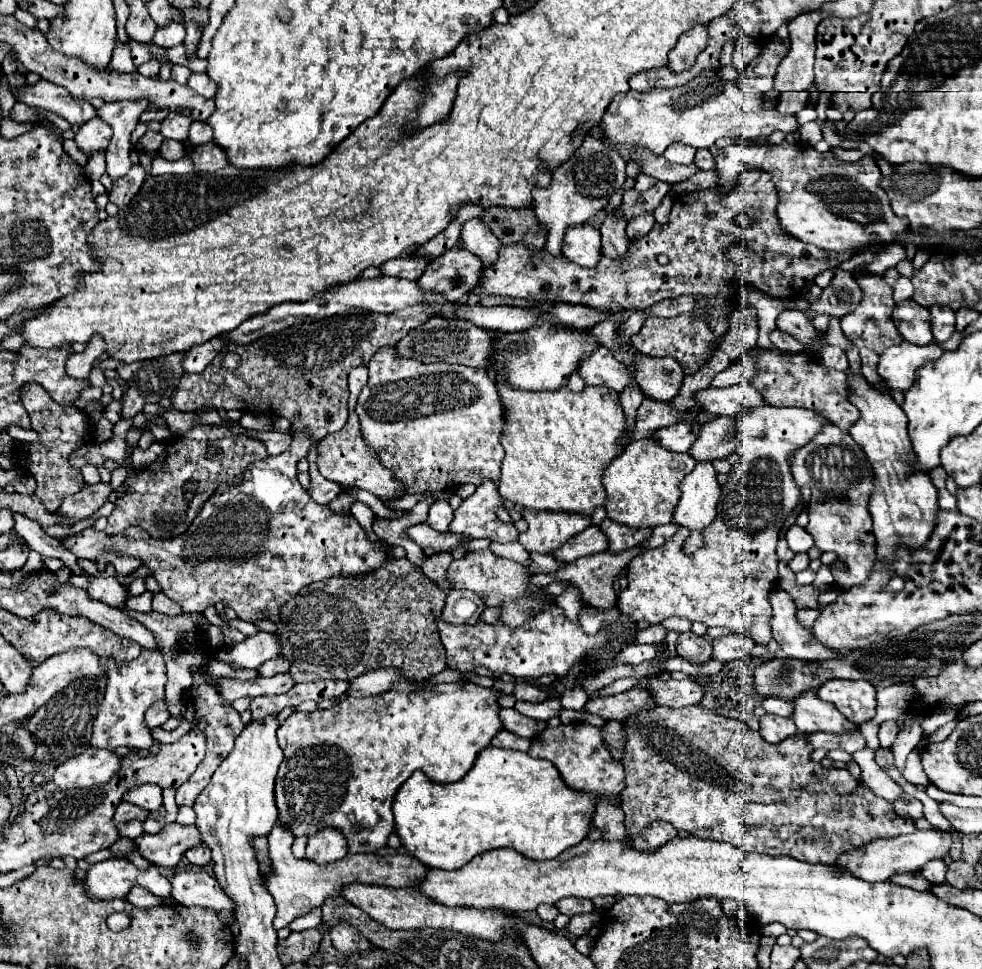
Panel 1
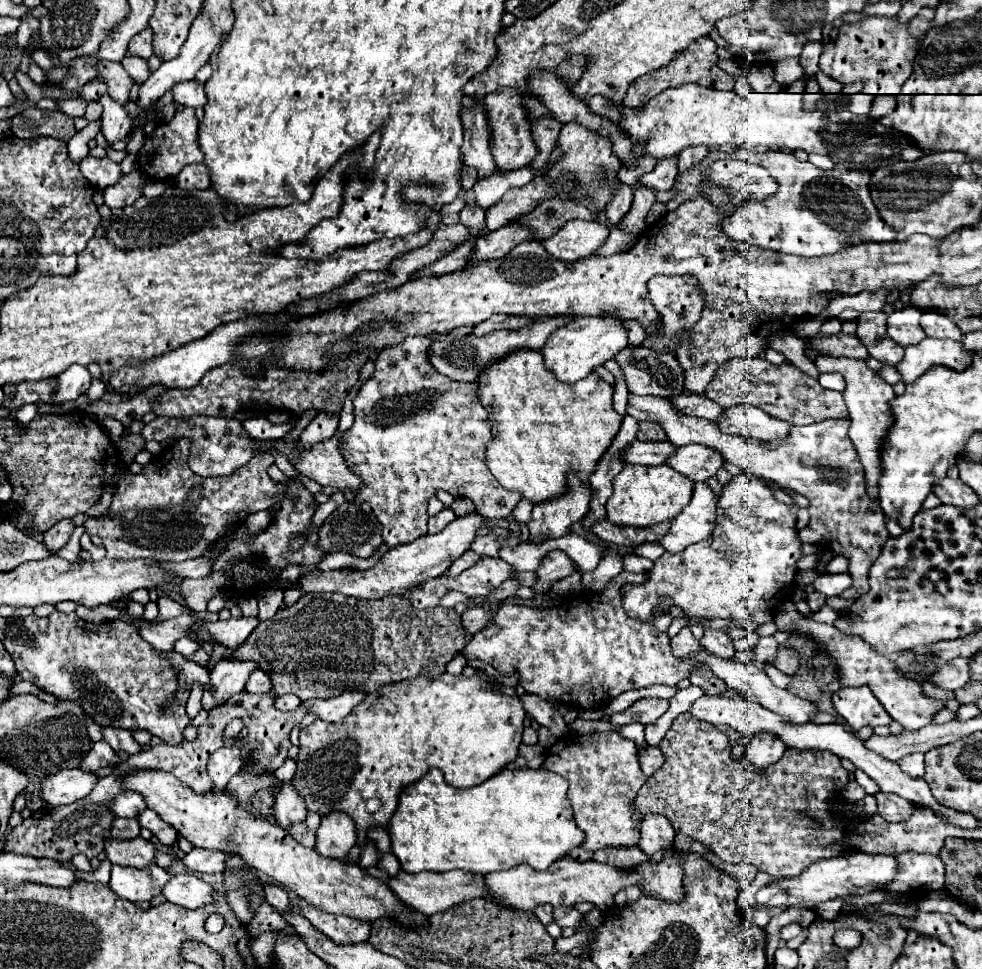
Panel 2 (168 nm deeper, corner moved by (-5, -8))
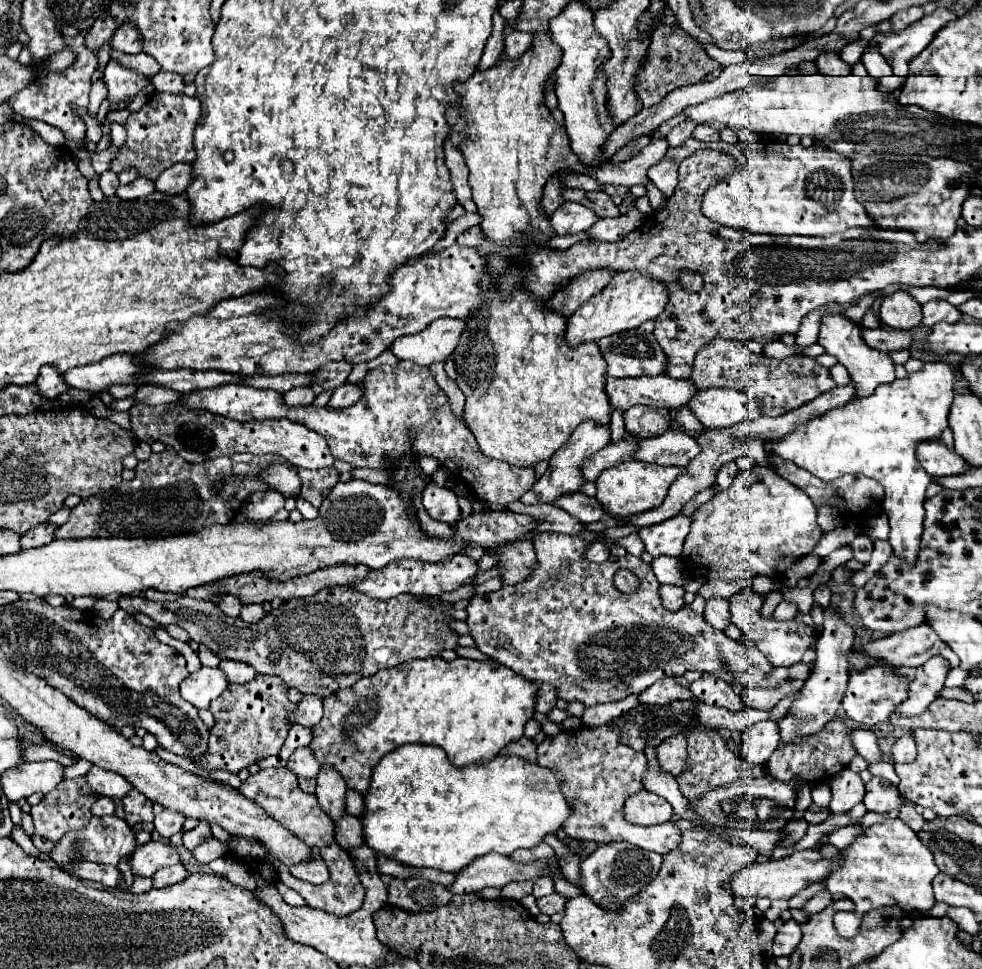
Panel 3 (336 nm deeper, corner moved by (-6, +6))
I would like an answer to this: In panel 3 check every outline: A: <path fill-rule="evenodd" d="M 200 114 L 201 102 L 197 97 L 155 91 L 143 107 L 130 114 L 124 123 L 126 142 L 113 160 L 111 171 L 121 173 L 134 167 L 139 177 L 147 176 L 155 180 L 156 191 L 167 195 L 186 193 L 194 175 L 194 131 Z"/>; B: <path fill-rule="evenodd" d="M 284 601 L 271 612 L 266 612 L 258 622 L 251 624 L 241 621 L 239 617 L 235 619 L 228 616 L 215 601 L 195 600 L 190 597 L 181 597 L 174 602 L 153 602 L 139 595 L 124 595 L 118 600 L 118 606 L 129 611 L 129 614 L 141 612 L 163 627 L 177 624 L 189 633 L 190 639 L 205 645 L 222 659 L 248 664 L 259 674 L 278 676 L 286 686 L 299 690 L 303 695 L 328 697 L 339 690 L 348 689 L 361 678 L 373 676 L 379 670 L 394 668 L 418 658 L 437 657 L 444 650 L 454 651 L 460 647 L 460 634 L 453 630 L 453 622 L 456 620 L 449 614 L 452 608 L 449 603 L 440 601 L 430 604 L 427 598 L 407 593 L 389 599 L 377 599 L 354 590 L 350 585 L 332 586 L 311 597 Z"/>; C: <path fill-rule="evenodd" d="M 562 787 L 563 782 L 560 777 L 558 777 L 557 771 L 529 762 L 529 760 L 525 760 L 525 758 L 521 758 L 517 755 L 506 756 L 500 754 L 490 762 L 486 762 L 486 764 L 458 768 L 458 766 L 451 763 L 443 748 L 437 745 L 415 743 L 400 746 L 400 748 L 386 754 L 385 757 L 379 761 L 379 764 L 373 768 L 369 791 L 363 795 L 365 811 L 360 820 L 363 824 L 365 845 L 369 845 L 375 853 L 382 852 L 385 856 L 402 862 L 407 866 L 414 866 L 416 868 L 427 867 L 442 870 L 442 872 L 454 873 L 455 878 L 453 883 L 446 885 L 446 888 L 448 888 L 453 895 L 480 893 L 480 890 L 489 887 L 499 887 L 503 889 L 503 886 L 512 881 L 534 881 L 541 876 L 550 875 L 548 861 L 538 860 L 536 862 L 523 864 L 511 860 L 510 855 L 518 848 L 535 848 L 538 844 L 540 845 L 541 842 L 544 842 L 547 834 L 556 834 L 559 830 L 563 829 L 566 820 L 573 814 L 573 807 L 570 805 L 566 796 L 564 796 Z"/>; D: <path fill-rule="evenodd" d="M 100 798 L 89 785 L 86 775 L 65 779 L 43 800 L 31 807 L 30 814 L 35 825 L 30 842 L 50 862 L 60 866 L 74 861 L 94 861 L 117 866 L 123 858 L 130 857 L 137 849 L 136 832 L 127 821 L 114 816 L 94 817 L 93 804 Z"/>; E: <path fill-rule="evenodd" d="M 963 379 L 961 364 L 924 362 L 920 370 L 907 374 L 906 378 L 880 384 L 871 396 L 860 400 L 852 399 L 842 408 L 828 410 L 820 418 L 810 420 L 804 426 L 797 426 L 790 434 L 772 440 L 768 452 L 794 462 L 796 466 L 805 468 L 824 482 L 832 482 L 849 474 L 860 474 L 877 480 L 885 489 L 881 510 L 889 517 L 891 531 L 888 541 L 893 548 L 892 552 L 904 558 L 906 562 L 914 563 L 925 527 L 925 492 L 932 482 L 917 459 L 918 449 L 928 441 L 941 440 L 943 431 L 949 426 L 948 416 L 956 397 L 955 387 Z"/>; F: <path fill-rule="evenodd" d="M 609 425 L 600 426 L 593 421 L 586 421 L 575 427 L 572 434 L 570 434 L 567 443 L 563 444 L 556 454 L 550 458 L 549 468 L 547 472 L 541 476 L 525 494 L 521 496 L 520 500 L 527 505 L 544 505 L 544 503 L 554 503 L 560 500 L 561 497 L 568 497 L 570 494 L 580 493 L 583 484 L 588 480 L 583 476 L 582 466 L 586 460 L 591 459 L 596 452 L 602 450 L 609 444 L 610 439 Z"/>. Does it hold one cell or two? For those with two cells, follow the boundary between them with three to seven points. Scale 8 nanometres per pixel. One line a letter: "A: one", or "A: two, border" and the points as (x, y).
A: two, border (191, 163), (189, 161), (173, 163), (155, 180)
B: one
C: two, border (509, 856), (495, 852), (485, 853), (475, 857), (454, 873)
D: two, border (93, 816), (83, 828), (69, 831), (44, 855)
E: one
F: one

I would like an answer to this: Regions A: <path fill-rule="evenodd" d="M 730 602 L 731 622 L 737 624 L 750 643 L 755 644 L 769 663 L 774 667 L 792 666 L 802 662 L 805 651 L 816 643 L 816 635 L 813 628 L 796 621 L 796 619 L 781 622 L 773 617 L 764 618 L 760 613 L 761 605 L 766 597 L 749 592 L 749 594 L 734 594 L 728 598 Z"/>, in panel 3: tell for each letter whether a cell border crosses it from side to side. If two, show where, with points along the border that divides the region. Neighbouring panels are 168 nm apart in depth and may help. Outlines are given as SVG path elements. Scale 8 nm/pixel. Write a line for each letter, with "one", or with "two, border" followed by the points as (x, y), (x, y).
A: one

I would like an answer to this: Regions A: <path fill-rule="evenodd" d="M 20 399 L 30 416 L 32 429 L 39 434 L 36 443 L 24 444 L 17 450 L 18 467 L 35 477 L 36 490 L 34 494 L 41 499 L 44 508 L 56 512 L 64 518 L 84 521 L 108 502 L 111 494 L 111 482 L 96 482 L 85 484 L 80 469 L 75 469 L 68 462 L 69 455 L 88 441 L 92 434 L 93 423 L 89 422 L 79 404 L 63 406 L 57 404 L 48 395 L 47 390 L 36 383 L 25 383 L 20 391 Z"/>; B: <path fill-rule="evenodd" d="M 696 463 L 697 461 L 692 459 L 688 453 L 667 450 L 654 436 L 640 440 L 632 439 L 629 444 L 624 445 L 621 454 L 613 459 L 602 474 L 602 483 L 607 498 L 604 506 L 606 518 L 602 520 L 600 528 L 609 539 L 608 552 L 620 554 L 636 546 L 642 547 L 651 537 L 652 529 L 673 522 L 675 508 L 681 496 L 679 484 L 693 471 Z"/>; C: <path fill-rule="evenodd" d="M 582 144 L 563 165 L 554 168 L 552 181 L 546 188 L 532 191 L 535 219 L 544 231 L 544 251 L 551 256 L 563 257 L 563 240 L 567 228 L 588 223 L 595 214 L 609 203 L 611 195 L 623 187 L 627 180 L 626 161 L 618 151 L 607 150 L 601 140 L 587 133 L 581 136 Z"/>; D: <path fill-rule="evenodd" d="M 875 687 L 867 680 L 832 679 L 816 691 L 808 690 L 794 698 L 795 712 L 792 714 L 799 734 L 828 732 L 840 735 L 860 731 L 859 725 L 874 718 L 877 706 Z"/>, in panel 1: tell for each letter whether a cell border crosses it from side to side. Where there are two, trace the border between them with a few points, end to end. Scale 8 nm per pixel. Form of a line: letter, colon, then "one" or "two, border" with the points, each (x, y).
A: two, border (84, 483), (77, 491), (70, 493), (55, 510)
B: two, border (606, 517), (630, 527), (649, 527), (651, 529)
C: one
D: two, border (816, 691), (816, 694), (821, 699), (831, 702), (848, 719), (858, 725)

